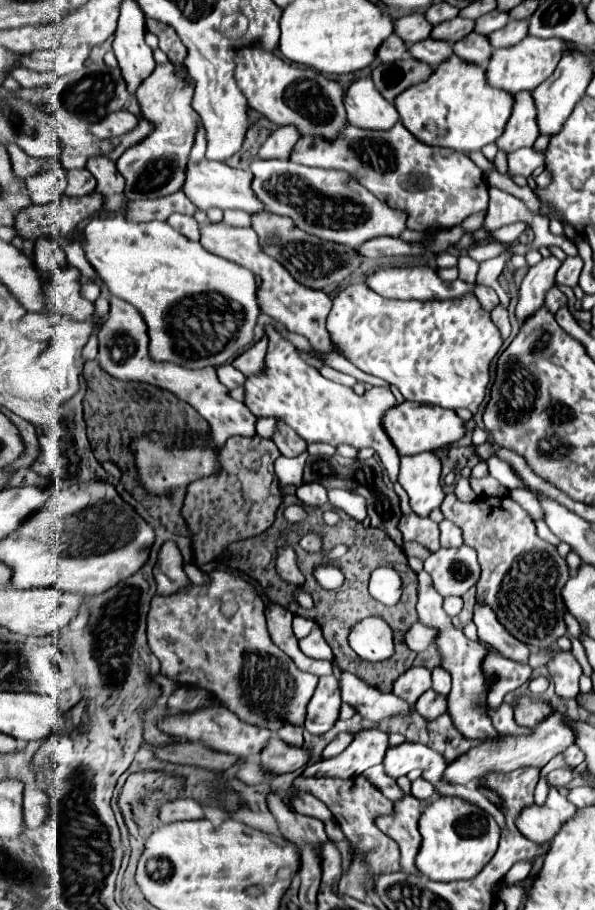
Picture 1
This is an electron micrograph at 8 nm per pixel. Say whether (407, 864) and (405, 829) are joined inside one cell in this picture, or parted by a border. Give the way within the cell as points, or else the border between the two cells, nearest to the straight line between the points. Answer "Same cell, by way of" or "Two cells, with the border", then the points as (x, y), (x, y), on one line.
Same cell, by way of (405, 847)

